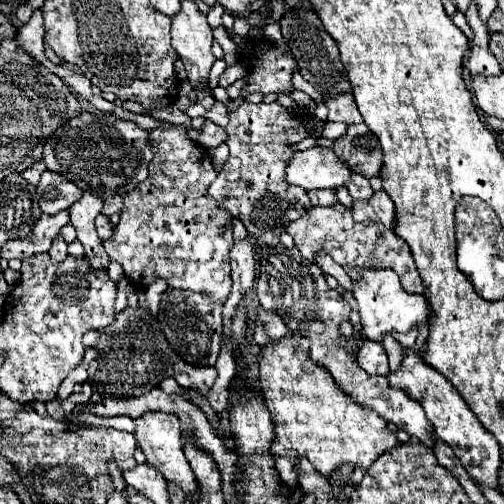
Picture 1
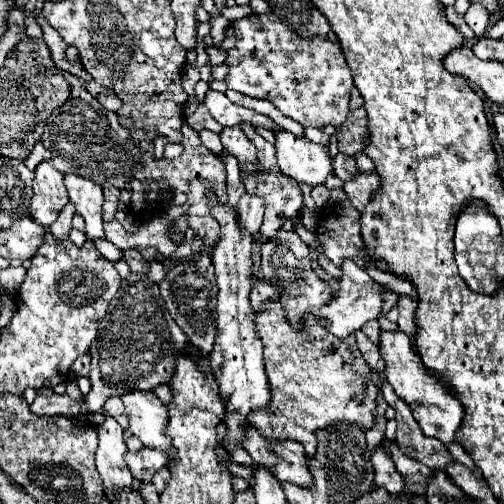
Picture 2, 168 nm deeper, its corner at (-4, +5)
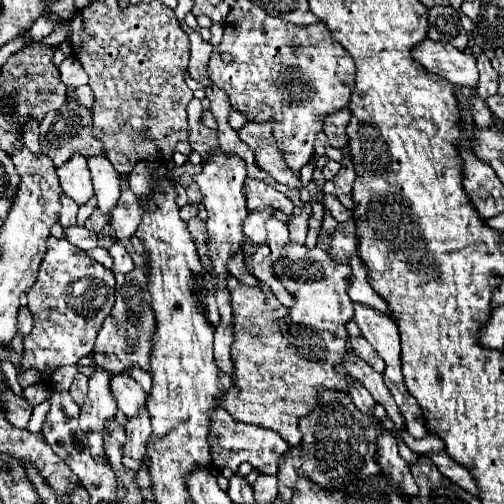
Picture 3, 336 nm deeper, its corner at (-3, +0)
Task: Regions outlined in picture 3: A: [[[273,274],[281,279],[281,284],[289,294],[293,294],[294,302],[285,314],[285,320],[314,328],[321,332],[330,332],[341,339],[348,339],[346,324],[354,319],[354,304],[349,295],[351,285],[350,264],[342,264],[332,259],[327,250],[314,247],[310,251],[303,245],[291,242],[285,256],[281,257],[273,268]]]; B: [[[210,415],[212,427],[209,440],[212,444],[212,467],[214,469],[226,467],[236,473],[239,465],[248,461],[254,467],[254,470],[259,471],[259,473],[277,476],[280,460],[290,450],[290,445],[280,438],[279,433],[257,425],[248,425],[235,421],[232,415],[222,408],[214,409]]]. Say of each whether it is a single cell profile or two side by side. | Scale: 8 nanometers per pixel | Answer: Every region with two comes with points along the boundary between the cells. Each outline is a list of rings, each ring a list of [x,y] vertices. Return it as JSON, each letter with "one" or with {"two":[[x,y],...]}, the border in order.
{"A":"one","B":"one"}

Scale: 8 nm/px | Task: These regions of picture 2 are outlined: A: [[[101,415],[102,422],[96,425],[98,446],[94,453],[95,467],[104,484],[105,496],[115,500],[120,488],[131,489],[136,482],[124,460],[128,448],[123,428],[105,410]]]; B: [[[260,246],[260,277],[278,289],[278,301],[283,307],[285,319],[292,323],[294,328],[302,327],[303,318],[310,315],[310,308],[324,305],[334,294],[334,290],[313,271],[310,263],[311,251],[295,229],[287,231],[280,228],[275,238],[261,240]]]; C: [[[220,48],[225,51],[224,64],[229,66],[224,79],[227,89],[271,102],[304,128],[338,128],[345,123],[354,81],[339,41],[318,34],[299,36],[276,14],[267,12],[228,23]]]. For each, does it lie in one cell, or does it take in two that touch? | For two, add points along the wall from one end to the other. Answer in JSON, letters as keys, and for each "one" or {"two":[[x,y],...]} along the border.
{"A":"one","B":"one","C":"one"}

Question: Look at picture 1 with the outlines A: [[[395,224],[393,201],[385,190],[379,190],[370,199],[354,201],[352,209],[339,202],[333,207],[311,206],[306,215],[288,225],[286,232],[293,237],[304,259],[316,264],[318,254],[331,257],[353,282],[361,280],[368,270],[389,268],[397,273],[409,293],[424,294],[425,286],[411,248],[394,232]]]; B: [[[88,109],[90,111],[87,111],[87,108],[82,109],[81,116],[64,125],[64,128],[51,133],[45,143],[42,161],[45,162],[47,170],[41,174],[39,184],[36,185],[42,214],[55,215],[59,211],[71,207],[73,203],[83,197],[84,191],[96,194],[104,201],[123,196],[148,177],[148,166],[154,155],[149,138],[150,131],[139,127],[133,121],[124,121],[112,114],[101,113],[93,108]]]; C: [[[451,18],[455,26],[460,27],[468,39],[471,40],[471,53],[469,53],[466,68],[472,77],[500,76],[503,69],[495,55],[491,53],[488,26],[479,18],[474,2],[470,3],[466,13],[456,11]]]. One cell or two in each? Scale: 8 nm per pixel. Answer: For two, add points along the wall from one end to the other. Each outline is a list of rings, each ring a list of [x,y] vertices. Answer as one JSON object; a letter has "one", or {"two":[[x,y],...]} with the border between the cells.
{"A":{"two":[[352,209],[351,216],[357,222],[377,222],[393,230]]},"B":{"two":[[47,170],[60,172],[83,191]]},"C":{"two":[[465,13],[466,20],[473,31],[471,40]]}}

